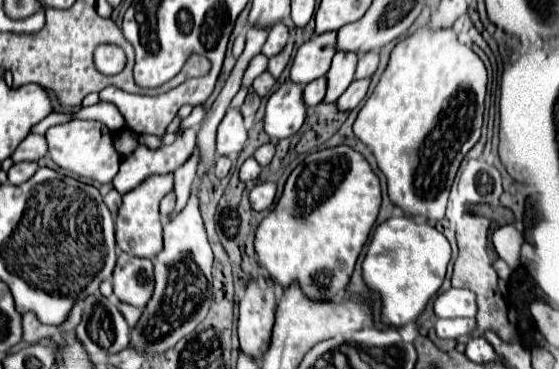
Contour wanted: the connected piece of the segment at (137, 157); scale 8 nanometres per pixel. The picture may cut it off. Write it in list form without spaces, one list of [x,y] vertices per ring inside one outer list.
[[[182,129],[180,139],[176,139],[172,145],[160,145],[158,149],[150,149],[142,143],[132,155],[128,155],[122,161],[120,171],[114,177],[112,185],[120,193],[128,193],[150,175],[174,173],[190,159],[190,155],[194,153],[194,147],[196,147],[194,129]]]

